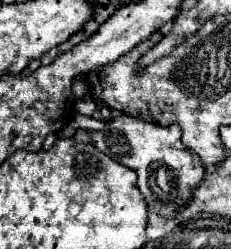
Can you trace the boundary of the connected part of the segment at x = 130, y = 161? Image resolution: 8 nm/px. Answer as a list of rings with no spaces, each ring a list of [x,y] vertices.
[[[119,115],[109,119],[103,131],[91,131],[91,141],[101,153],[137,173],[137,185],[149,211],[167,219],[175,217],[175,213],[189,203],[193,189],[203,181],[205,175],[201,159],[195,153],[191,155],[187,149],[179,149],[183,143],[181,129],[177,125],[161,127],[143,117]]]

